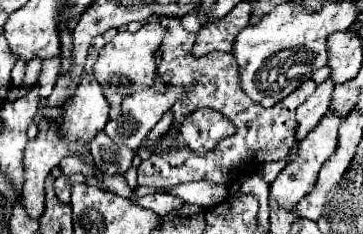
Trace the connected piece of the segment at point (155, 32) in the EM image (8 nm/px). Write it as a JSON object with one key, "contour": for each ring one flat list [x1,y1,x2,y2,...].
{"contour":[[146,22,134,34,126,30,118,30,118,34,110,42,106,42,106,46,100,50,98,60,94,64,94,78,102,86,102,92,110,104,110,120,118,118,120,102,126,96,150,88,154,84,154,50,158,50,164,36,166,36,166,28,154,22]]}

